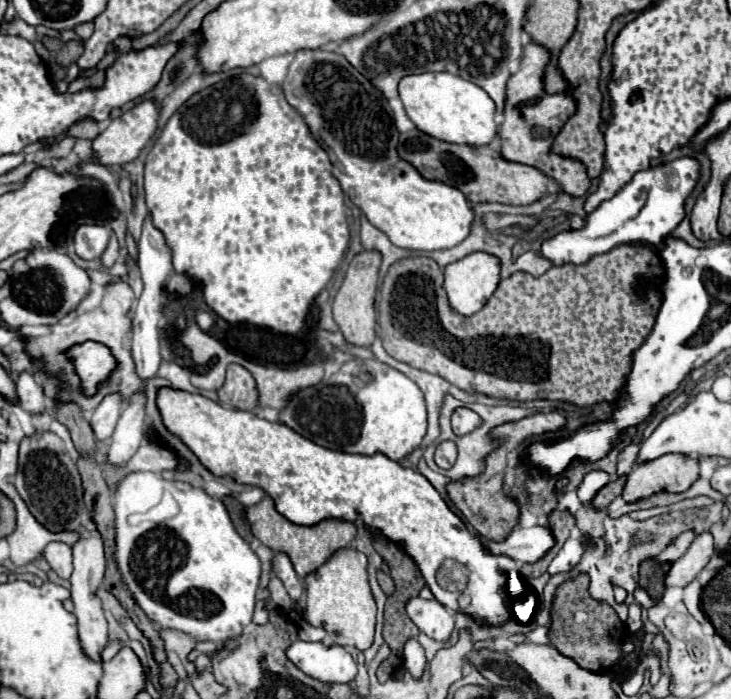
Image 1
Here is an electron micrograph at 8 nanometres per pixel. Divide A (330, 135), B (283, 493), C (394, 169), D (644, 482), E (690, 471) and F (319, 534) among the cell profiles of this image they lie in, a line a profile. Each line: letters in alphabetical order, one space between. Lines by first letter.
A C
B
D E
F

